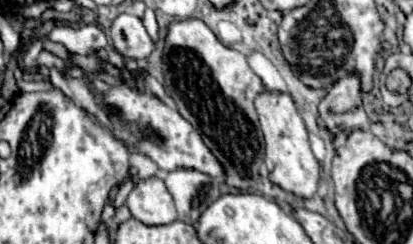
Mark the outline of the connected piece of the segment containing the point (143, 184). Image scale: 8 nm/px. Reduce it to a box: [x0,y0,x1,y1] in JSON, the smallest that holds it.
[127,176,177,226]

